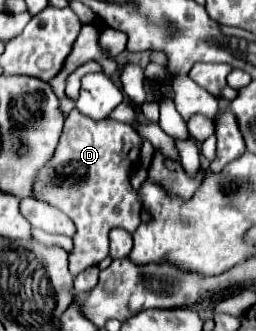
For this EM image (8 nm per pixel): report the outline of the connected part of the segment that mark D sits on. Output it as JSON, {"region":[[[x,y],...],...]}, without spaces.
{"region":[[[72,110],[66,116],[66,124],[62,128],[58,148],[54,150],[50,164],[46,164],[46,168],[38,172],[38,180],[34,180],[34,192],[38,192],[38,196],[34,198],[54,208],[60,208],[76,226],[76,234],[72,236],[74,248],[68,254],[72,276],[80,274],[82,270],[90,266],[100,264],[108,256],[108,232],[112,228],[124,226],[126,230],[132,230],[132,232],[138,228],[142,202],[138,200],[136,190],[130,186],[130,172],[134,172],[140,164],[140,148],[142,148],[142,138],[128,124],[122,124],[116,120],[100,120],[100,122],[90,120],[76,110]]]}

